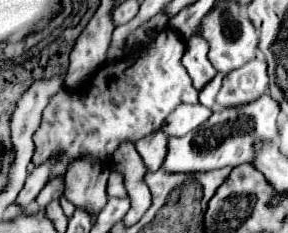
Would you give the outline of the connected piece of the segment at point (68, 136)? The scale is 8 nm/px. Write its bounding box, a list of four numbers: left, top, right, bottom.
[34,29,198,177]

